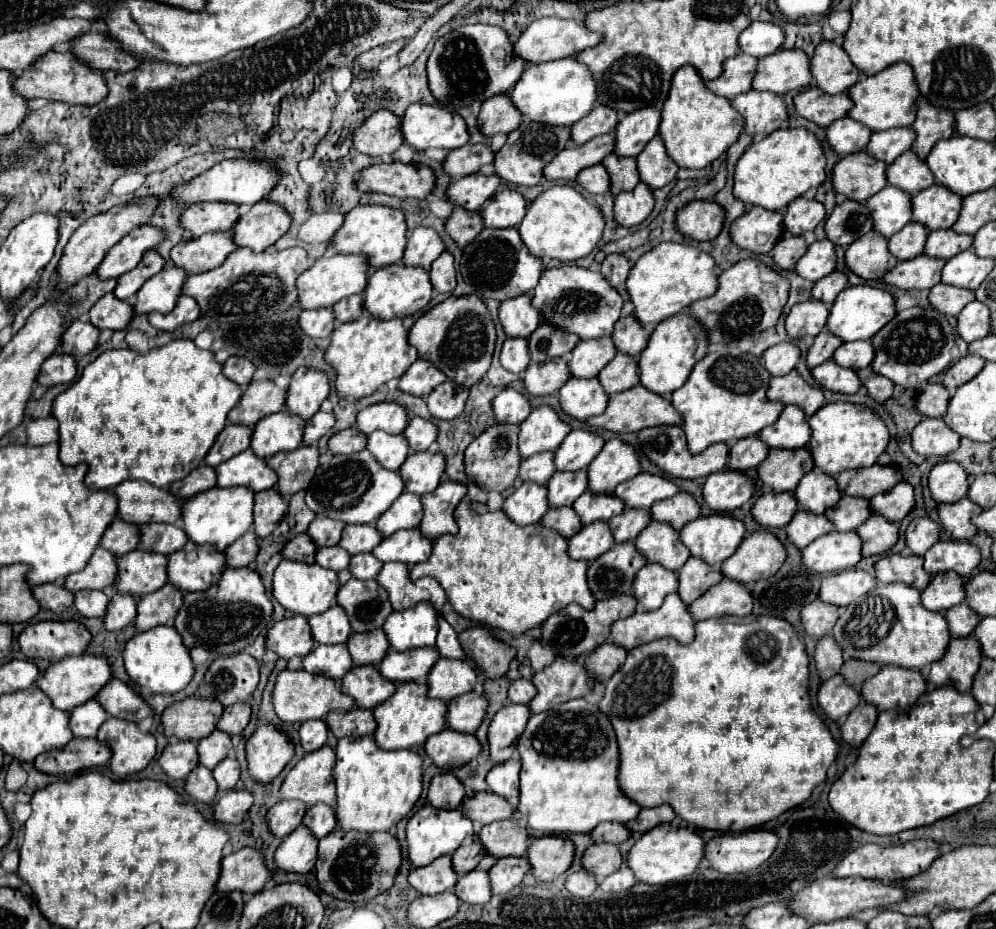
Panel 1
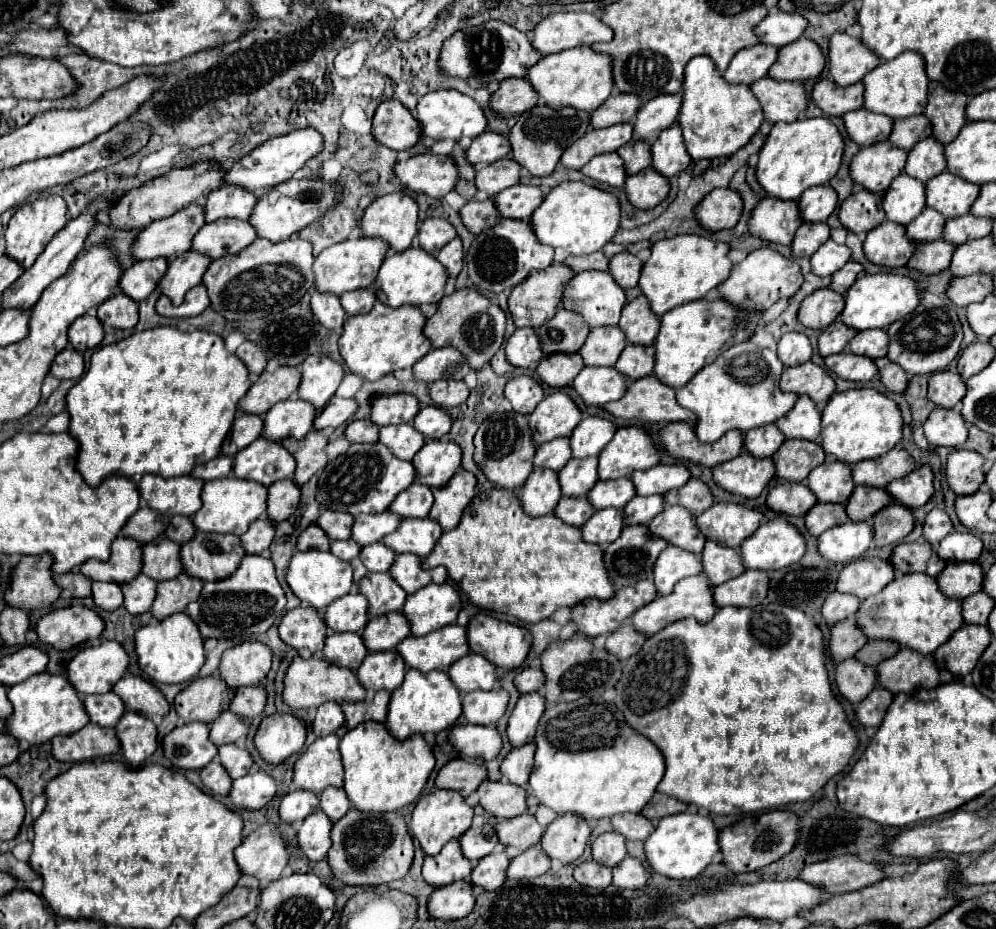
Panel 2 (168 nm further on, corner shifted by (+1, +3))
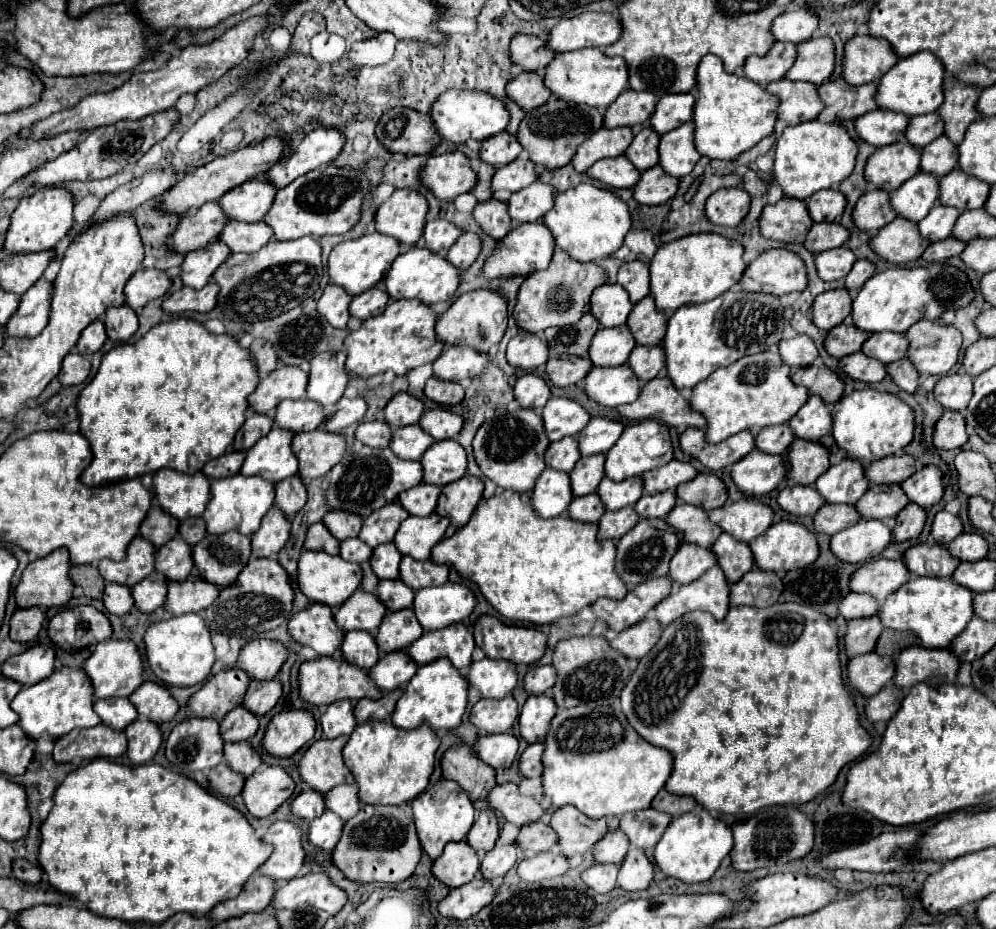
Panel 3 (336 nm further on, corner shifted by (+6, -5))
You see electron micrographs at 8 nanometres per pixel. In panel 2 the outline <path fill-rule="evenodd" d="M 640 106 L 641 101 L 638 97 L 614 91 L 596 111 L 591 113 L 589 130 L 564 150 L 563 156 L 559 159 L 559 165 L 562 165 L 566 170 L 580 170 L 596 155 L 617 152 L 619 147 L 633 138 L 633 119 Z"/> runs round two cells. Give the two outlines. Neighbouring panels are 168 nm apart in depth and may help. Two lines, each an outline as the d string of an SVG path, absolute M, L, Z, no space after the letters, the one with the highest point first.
M614 91L596 111L591 113L590 127L601 129L620 123L633 122L640 106L641 101L638 97Z
M633 122L620 123L611 127L589 128L584 136L574 141L559 159L559 165L571 170L580 170L596 155L615 153L619 147L633 138Z

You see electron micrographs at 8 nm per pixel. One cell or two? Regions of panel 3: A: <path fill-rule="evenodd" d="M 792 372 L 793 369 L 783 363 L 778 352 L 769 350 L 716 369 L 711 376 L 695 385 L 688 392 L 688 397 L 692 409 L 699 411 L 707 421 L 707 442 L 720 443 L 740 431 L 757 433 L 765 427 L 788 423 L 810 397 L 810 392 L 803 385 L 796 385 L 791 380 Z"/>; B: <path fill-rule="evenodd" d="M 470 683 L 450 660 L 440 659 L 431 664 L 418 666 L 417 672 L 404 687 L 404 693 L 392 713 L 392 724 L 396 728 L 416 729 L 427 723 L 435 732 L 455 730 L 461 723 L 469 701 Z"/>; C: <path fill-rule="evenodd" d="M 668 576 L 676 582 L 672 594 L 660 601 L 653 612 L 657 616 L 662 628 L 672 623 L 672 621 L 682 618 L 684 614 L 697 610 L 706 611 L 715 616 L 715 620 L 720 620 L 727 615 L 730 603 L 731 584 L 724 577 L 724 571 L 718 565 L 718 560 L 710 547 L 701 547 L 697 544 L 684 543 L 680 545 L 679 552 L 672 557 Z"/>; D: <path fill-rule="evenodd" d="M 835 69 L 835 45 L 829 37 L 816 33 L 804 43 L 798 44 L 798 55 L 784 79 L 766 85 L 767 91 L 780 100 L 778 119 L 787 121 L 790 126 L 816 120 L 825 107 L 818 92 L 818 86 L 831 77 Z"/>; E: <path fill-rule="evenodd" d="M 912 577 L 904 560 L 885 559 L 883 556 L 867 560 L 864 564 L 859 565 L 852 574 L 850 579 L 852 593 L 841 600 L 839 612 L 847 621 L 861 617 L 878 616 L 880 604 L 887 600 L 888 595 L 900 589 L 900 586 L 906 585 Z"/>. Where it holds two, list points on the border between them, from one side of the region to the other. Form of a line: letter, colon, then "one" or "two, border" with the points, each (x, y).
A: one
B: one
C: two, border (717, 564), (713, 564), (697, 578), (677, 585)
D: two, border (785, 78), (810, 81), (818, 85)
E: two, border (852, 592), (871, 594), (880, 603)

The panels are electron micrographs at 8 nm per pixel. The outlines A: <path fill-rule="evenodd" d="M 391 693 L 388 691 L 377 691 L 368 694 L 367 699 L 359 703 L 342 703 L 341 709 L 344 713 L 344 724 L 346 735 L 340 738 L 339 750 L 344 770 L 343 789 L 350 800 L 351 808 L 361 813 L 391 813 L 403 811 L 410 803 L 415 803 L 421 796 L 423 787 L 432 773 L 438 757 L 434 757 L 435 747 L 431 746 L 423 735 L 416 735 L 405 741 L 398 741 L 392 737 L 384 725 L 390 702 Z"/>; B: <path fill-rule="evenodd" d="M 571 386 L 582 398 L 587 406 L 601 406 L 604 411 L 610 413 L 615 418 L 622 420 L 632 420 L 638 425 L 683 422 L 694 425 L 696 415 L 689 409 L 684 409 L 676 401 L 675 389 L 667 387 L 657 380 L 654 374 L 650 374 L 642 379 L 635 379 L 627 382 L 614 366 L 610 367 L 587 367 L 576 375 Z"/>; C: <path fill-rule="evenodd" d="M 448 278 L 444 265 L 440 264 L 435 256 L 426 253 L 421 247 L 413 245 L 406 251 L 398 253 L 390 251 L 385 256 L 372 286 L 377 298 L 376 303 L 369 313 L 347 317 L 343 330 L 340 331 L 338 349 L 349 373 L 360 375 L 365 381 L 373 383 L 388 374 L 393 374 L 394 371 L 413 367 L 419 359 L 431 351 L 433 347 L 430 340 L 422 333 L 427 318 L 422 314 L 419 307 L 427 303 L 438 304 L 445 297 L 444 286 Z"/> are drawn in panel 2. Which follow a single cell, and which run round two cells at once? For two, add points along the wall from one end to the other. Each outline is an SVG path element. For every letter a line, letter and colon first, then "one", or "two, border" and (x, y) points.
A: two, border (383, 723), (366, 720), (348, 729)
B: two, border (627, 382), (624, 392), (619, 398), (610, 400), (601, 406)
C: two, border (377, 301), (379, 300), (387, 306), (394, 308), (402, 304), (413, 304), (418, 307)

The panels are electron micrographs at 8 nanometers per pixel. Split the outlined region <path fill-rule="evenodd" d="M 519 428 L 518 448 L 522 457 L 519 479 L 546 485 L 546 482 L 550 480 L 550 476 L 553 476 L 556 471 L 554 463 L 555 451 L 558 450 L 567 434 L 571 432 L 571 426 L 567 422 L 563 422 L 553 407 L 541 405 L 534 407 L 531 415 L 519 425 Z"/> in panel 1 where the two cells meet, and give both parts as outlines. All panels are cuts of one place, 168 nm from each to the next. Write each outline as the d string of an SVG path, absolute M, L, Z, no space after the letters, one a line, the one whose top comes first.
M548 405L534 407L531 415L519 428L518 448L522 458L558 450L561 442L572 430L553 407Z
M546 451L529 456L529 458L522 458L519 479L546 485L550 476L553 476L556 471L554 454L555 451Z

